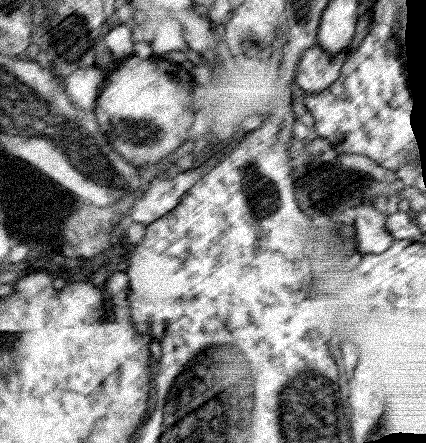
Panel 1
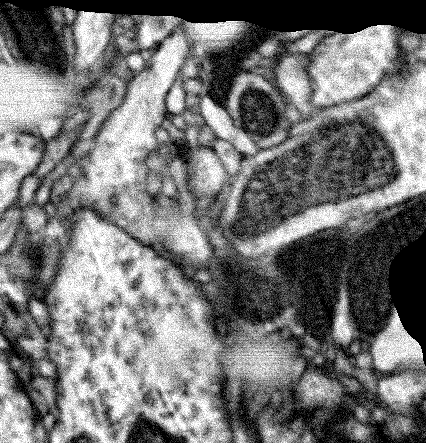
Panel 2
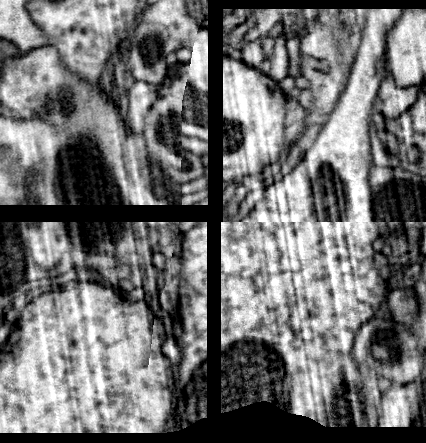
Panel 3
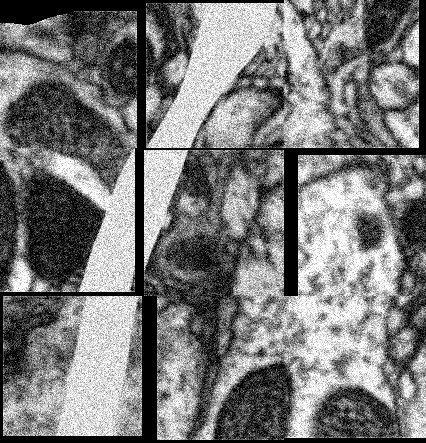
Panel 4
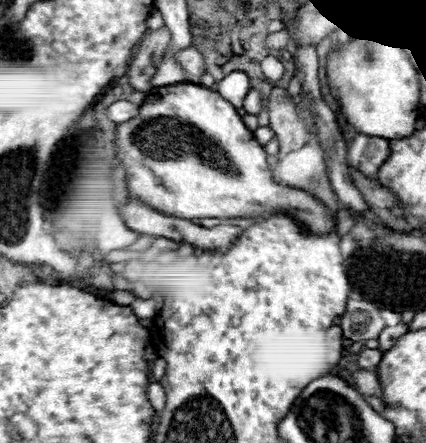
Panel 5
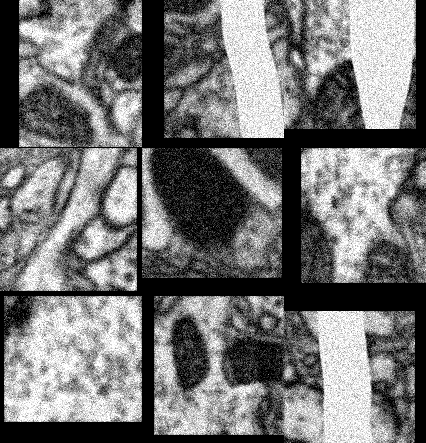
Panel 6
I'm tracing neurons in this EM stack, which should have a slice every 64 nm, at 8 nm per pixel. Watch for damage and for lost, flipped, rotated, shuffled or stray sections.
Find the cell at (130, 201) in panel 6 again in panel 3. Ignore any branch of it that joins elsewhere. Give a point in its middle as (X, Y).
(416, 46)

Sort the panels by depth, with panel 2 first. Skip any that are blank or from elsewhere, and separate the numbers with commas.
2, 4, 1, 6, 3, 5

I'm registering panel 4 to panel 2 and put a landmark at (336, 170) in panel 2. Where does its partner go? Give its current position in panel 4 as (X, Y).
(61, 129)

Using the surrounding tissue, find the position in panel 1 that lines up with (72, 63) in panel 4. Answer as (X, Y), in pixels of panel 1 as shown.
(16, 41)

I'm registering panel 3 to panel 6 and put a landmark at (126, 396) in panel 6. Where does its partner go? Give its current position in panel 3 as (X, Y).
(115, 427)

